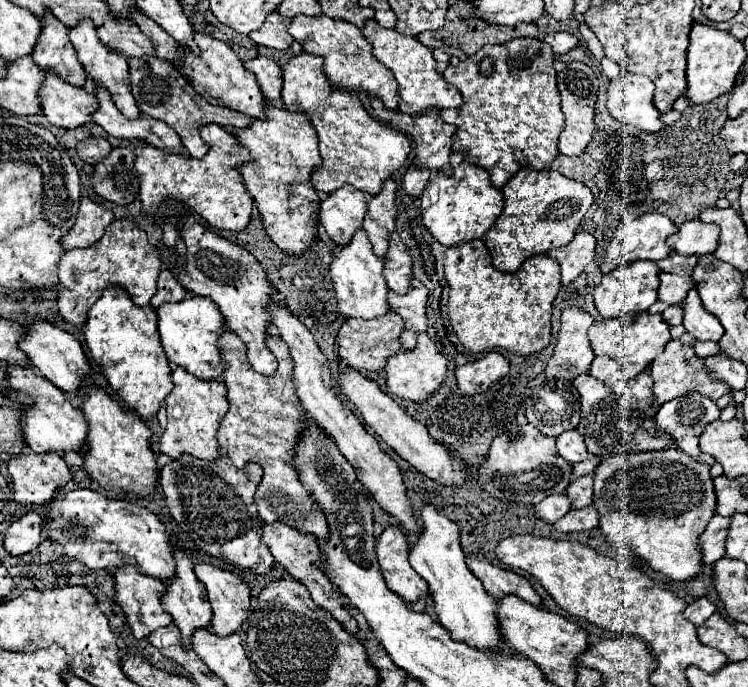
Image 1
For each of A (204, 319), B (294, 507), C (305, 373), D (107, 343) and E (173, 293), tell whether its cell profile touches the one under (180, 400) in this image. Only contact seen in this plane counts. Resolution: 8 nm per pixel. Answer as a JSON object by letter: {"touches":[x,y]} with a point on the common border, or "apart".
{"A":{"touches":[196,376]},"B":{"touches":[222,417]},"C":"apart","D":{"touches":[172,386]},"E":"apart"}

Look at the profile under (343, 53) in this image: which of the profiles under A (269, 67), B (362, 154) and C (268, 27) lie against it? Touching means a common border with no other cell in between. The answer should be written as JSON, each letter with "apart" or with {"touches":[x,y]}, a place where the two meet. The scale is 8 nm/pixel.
{"A":"apart","B":{"touches":[326,74]},"C":{"touches":[288,30]}}

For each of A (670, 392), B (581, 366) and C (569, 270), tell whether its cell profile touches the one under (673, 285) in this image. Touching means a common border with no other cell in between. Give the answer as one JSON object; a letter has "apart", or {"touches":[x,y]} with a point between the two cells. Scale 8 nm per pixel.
{"A":"apart","B":"apart","C":"apart"}

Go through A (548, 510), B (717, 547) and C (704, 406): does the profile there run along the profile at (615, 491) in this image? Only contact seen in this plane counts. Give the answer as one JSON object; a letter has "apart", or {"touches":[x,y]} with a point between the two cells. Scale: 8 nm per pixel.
{"A":"apart","B":{"touches":[699,537]},"C":{"touches":[685,452]}}

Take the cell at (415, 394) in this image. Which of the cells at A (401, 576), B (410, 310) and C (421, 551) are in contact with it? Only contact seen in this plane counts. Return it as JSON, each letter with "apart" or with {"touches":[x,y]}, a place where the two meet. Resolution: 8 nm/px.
{"A":"apart","B":{"touches":[415,341]},"C":"apart"}

